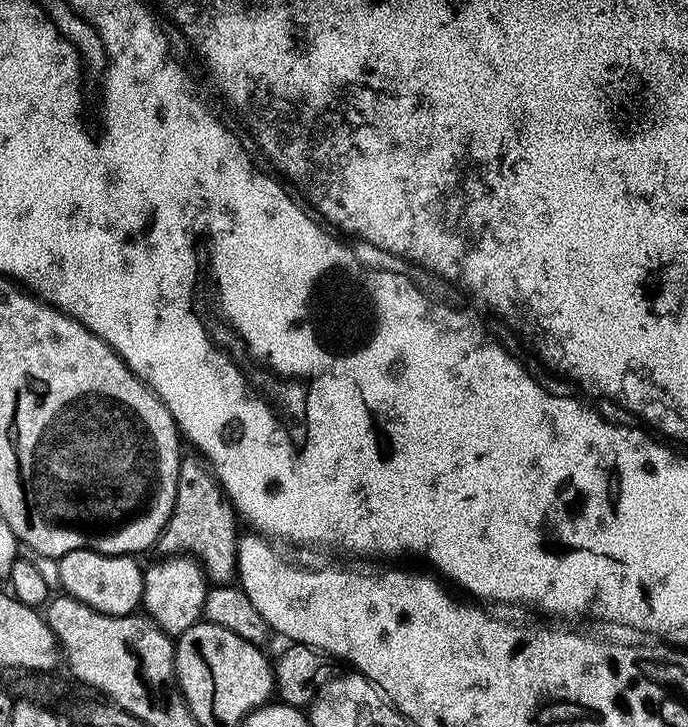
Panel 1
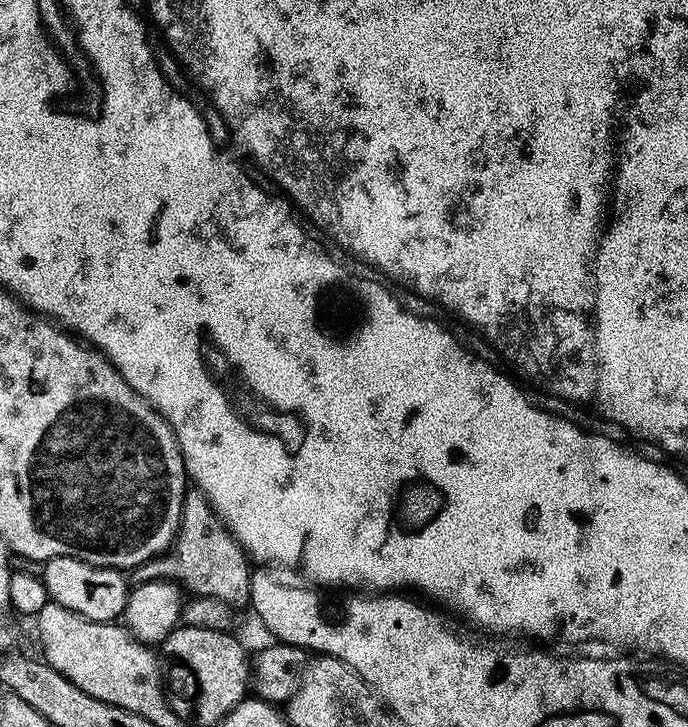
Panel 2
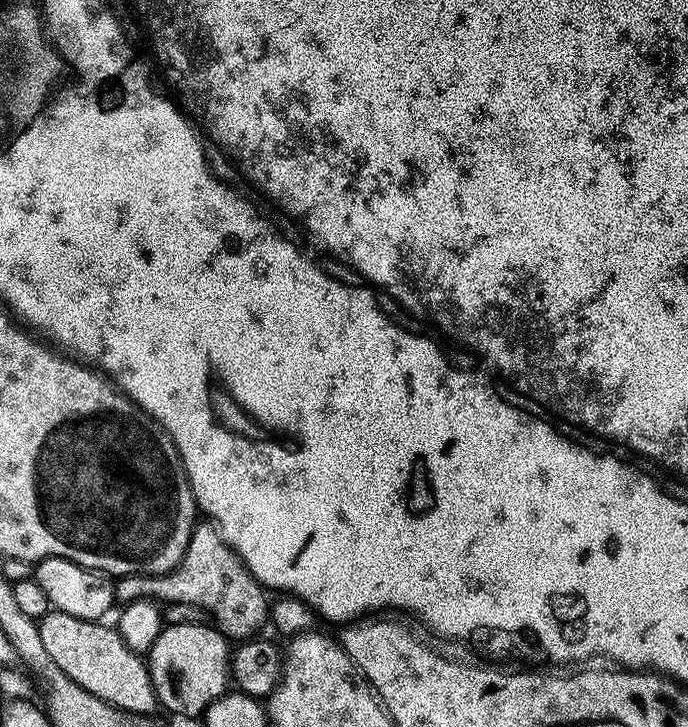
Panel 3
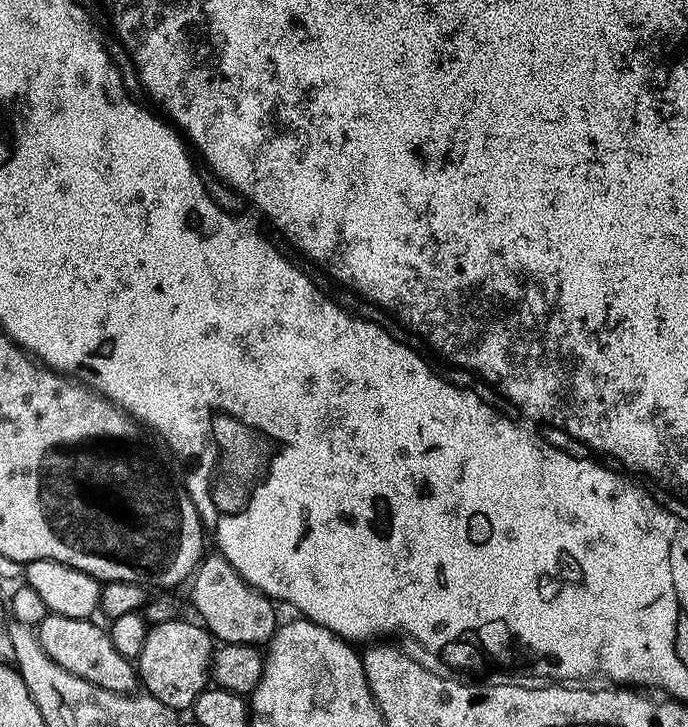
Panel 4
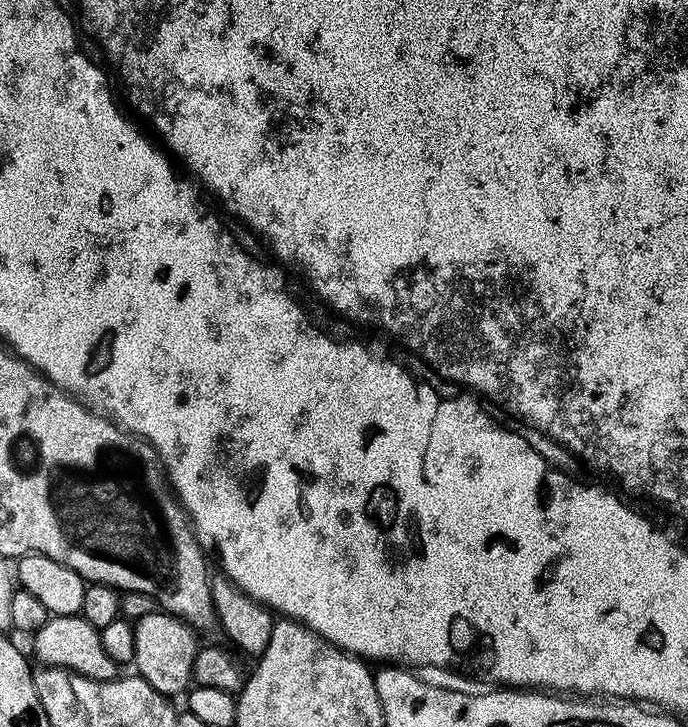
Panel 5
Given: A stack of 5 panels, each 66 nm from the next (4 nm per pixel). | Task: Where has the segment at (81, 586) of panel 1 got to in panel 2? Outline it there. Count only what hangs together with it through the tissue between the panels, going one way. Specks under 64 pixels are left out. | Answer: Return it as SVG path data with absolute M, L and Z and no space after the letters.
M59 556L43 561L42 579L51 603L66 606L74 614L82 614L94 622L107 624L119 621L126 610L130 580L121 569L94 566L73 556Z

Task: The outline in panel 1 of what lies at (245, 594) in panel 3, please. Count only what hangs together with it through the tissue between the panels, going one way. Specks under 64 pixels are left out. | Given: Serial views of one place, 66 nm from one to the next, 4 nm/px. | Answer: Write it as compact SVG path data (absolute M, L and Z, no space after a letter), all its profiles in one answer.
M191 455L181 459L174 510L160 535L158 548L164 556L191 556L213 585L231 584L237 579L238 517L226 499L224 489L212 475L212 469L199 455Z

